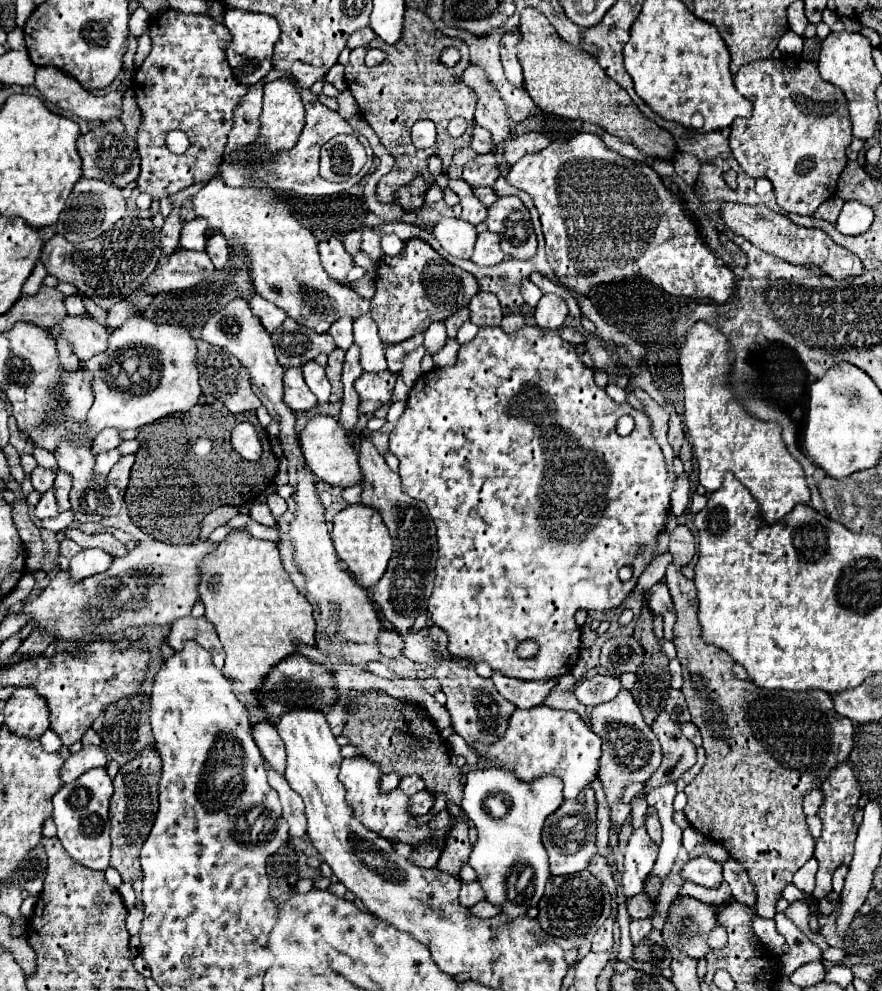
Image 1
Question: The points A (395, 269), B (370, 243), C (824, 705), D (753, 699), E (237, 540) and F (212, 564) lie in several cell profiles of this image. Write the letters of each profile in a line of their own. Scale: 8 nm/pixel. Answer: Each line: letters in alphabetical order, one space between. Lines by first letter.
A
B
C D
E F

